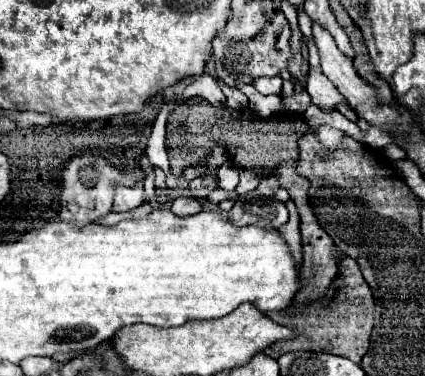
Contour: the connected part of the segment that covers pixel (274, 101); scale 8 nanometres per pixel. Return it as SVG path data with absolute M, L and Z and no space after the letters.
M237 82L237 90L249 98L251 110L255 110L261 118L271 118L281 112L281 96L259 96L253 92L255 88L245 82Z

